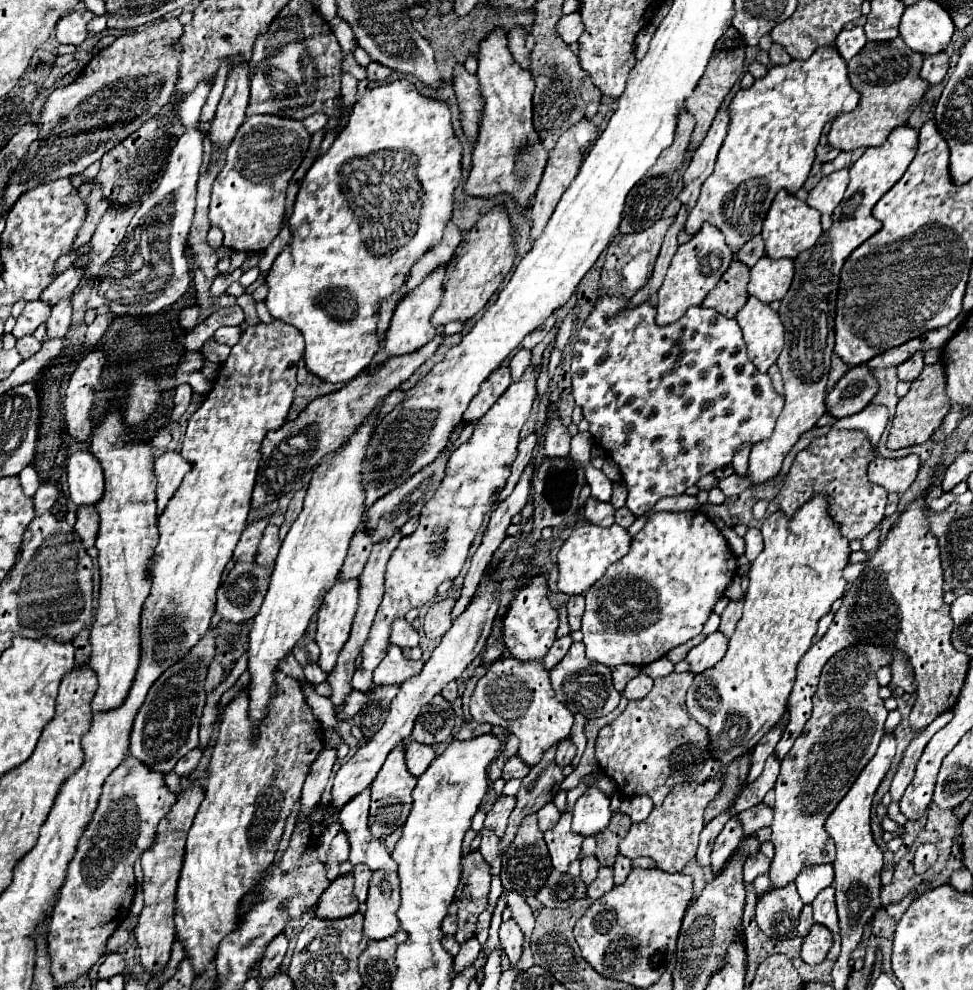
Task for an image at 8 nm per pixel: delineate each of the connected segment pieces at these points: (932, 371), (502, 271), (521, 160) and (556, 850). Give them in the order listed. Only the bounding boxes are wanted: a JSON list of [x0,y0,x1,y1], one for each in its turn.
[[886,363,950,449],[432,205,516,327],[466,25,548,205],[544,813,584,873]]

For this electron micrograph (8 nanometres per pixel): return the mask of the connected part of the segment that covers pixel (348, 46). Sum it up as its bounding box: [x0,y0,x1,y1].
[329,16,354,55]

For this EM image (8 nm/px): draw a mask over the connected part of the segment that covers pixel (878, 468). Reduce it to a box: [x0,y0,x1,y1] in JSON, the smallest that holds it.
[868,455,920,493]

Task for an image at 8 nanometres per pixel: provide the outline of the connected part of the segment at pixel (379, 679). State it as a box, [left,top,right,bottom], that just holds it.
[374,645,424,685]

